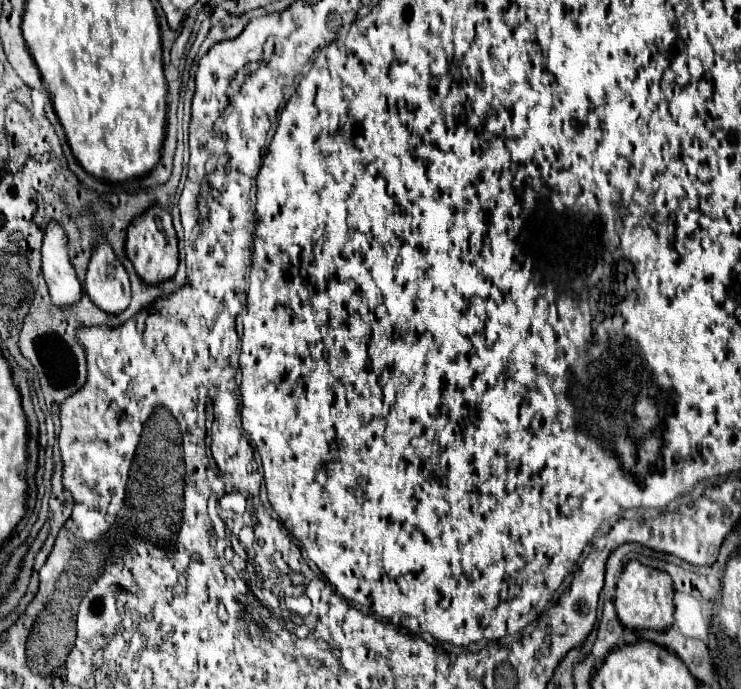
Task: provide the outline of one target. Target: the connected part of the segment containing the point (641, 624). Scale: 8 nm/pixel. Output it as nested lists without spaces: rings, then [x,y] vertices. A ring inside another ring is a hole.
[[[630,560],[618,580],[614,606],[618,620],[632,630],[666,630],[674,614],[674,584],[666,572],[648,568],[638,560]]]

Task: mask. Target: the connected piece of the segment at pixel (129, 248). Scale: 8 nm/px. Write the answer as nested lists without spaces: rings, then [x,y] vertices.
[[[150,206],[146,212],[136,216],[128,228],[126,252],[138,276],[146,284],[160,284],[162,280],[170,280],[178,268],[178,240],[170,214],[160,206]]]

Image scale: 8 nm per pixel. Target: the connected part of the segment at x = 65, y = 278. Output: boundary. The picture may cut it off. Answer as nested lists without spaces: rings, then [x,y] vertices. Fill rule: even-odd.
[[[50,222],[50,228],[44,230],[42,272],[56,306],[68,306],[80,300],[82,288],[68,256],[68,238],[58,222]]]

